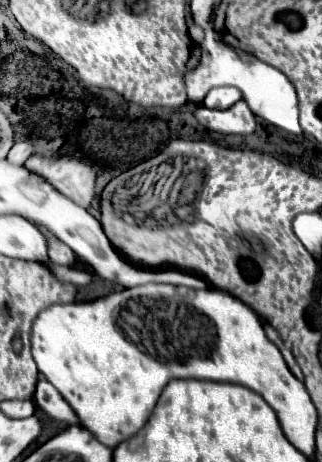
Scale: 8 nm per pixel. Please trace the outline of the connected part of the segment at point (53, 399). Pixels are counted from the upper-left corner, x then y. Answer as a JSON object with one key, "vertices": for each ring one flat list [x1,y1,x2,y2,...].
{"vertices":[[43,380,43,384,37,384,37,392,35,392,35,402,39,404,41,410,45,410,51,418,69,424,75,424,75,412,71,410,71,406,63,400,63,396,47,382]]}

